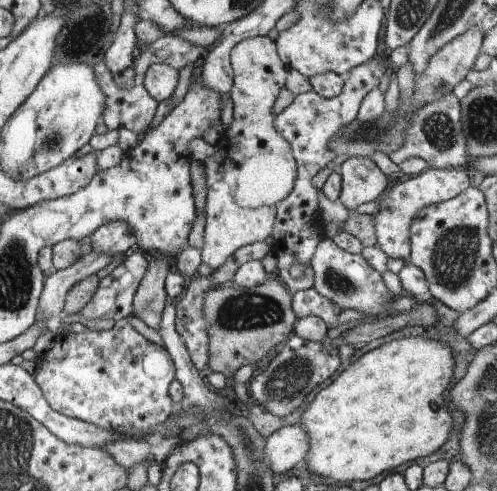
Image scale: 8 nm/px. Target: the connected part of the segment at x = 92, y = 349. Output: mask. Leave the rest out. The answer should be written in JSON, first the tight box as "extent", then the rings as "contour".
{"extent":[33,319,175,437],"contour":[[[126,319],[116,321],[110,330],[102,332],[87,328],[80,334],[64,332],[63,335],[56,336],[52,349],[40,355],[36,364],[38,368],[33,375],[35,384],[48,405],[66,417],[130,437],[135,433],[152,433],[166,423],[172,414],[168,384],[175,380],[175,365],[166,349],[146,340]]]}

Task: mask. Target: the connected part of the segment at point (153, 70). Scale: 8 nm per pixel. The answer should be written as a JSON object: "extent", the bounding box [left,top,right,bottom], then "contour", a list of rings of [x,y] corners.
{"extent":[143,63,180,102],"contour":[[[165,63],[153,64],[143,79],[143,86],[158,102],[166,101],[179,87],[180,72]]]}

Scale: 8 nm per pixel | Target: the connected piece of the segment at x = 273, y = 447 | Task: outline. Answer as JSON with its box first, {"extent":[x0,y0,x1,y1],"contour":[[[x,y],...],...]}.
{"extent":[265,424,309,474],"contour":[[[299,424],[284,426],[265,439],[265,456],[271,472],[286,474],[305,460],[309,441]]]}

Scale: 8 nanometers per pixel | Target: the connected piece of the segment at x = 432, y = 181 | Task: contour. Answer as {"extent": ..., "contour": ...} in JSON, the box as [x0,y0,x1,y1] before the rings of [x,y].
{"extent":[372,167,472,264],"contour":[[[427,167],[418,176],[398,182],[378,200],[380,210],[372,215],[375,219],[375,236],[379,248],[388,258],[401,259],[405,264],[410,264],[411,223],[414,221],[415,215],[423,207],[452,199],[464,193],[471,184],[472,177],[468,169],[438,169],[435,167]]]}

